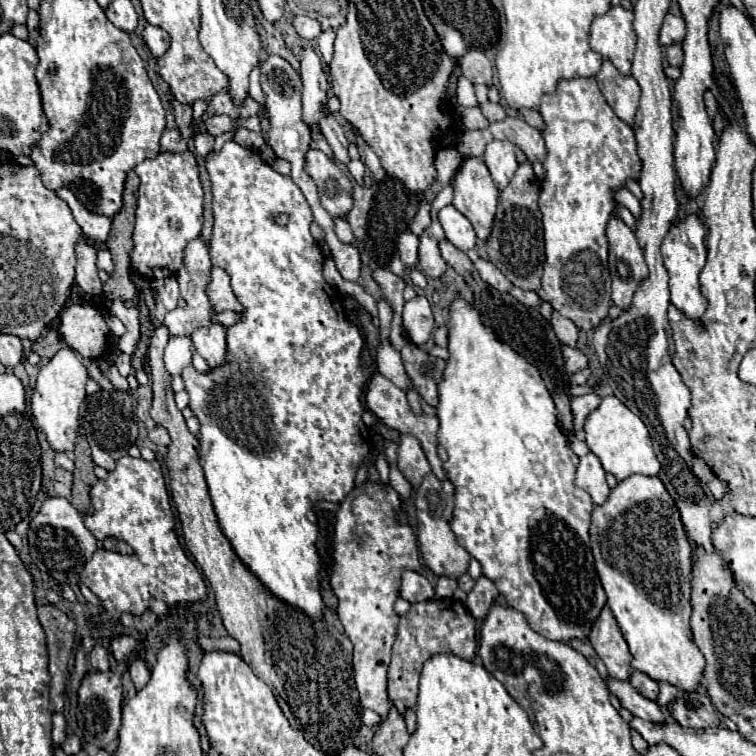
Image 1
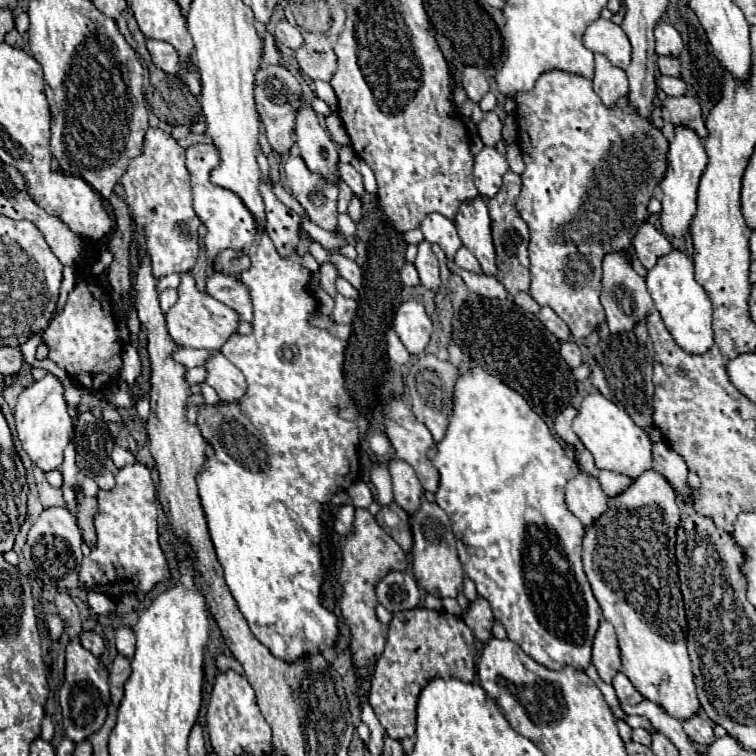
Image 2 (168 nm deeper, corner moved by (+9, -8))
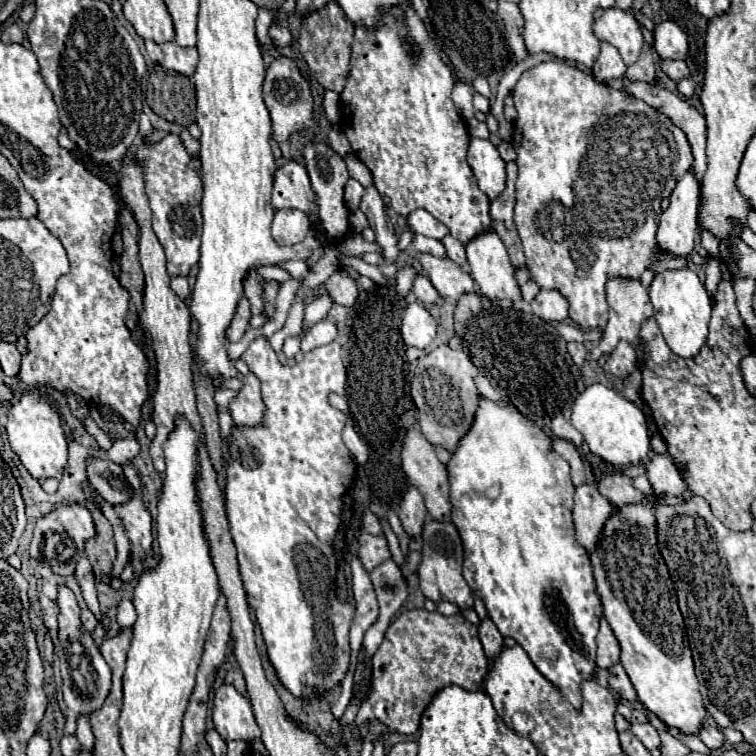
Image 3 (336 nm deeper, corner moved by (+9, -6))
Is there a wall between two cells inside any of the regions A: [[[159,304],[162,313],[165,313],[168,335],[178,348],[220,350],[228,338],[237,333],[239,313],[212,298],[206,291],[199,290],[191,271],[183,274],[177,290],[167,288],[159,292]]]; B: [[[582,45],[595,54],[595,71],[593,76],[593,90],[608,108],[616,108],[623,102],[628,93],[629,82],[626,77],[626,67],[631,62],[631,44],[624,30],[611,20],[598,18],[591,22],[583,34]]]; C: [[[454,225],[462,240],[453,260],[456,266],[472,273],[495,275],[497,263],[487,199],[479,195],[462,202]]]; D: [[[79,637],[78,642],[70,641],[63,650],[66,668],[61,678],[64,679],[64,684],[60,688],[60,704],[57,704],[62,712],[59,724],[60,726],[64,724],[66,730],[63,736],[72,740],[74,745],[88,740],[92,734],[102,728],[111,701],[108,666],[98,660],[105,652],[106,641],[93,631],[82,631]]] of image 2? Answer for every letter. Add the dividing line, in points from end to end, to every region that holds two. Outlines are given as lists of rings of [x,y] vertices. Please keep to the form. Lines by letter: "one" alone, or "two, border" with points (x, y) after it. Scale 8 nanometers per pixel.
A: two, border (177, 290), (176, 301), (167, 310), (167, 313)
B: two, border (595, 54), (601, 53), (613, 65), (624, 69)
C: two, border (462, 245), (474, 256), (483, 272)
D: two, border (79, 641), (88, 650), (97, 659)

